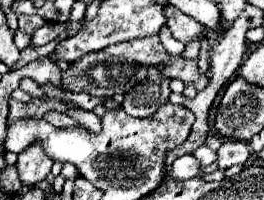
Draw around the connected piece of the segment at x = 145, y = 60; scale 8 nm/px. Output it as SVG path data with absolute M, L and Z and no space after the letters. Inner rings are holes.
M146 36L142 40L114 44L114 46L104 48L102 52L92 52L92 54L78 58L76 62L70 64L70 68L66 72L62 72L62 88L68 92L86 92L86 94L98 96L98 98L112 98L114 94L124 94L134 84L142 82L146 78L146 68L154 66L154 64L164 64L162 72L166 72L168 78L182 80L184 84L196 86L196 82L200 80L198 66L194 60L186 62L182 56L170 58L166 54L166 50L162 48L158 36Z

